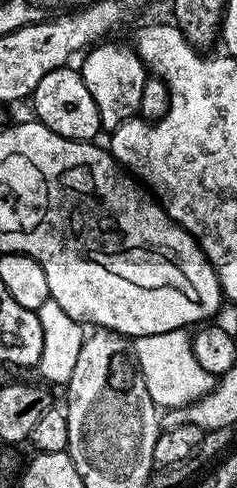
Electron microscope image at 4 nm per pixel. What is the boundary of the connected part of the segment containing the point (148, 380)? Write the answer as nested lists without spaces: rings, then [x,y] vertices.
[[[173,329],[160,335],[148,335],[135,338],[132,343],[132,357],[144,383],[144,393],[151,404],[160,409],[185,407],[210,393],[215,386],[215,376],[204,370],[196,362],[191,349],[191,332],[185,329]]]

